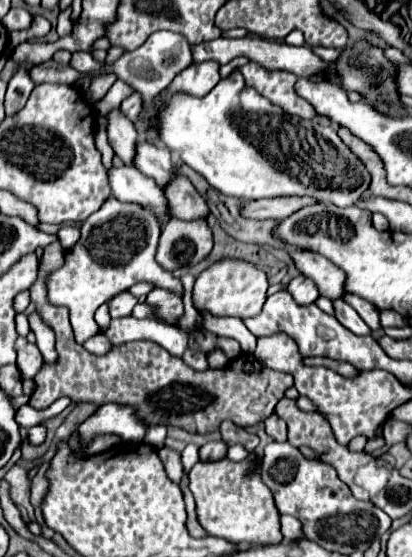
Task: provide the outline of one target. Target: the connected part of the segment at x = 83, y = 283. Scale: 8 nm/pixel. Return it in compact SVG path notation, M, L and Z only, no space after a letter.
M113 196L107 198L103 206L83 222L81 238L73 248L65 250L65 266L55 270L55 274L49 274L45 280L49 304L69 308L71 326L79 344L101 332L93 320L95 310L137 282L149 280L159 288L183 296L185 290L181 280L163 270L155 260L159 236L161 222L157 222L149 210L137 204L121 202Z

